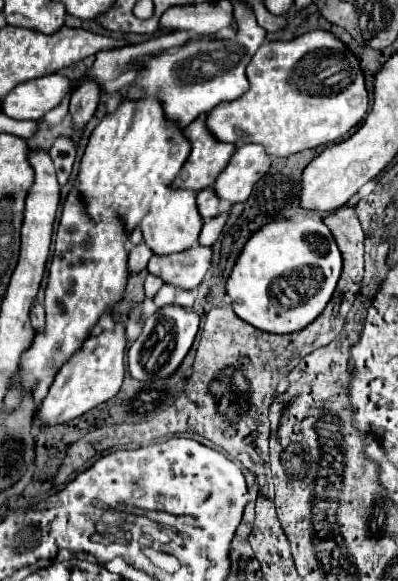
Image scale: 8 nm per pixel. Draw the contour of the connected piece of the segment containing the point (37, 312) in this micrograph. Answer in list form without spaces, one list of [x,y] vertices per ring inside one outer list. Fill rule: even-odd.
[[[35,303],[33,309],[31,309],[31,323],[33,323],[33,329],[37,333],[41,333],[41,329],[45,327],[45,311],[43,311],[43,307],[39,303]]]

